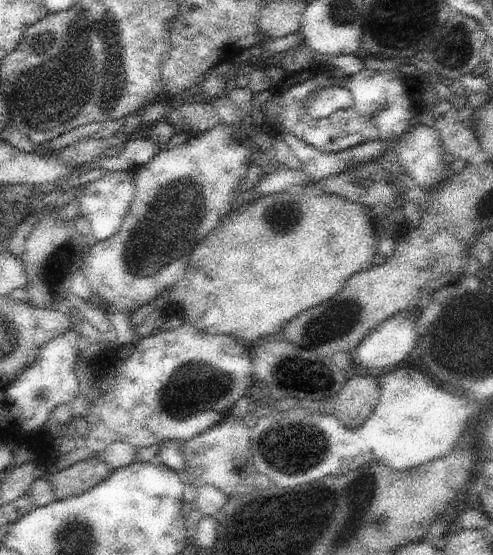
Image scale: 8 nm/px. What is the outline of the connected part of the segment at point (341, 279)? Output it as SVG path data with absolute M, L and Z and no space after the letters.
M297 189L291 192L282 191L267 196L260 196L244 204L241 208L236 208L230 212L224 218L220 228L212 230L208 236L205 236L200 241L200 244L196 245L192 256L190 256L190 262L186 266L186 272L184 272L180 282L174 286L174 290L170 292L170 298L172 298L174 304L178 304L182 308L184 318L192 326L195 326L198 330L206 331L208 334L230 335L241 342L252 342L259 338L276 334L276 332L282 332L282 328L292 318L296 318L300 312L306 312L308 309L334 298L336 294L342 292L342 289L346 286L348 280L352 278L353 274L363 270L370 270L374 266L373 261L376 254L379 253L378 242L380 241L380 234L374 230L374 224L372 224L374 218L376 218L376 215L372 211L372 207L352 202L336 194L314 195Z

